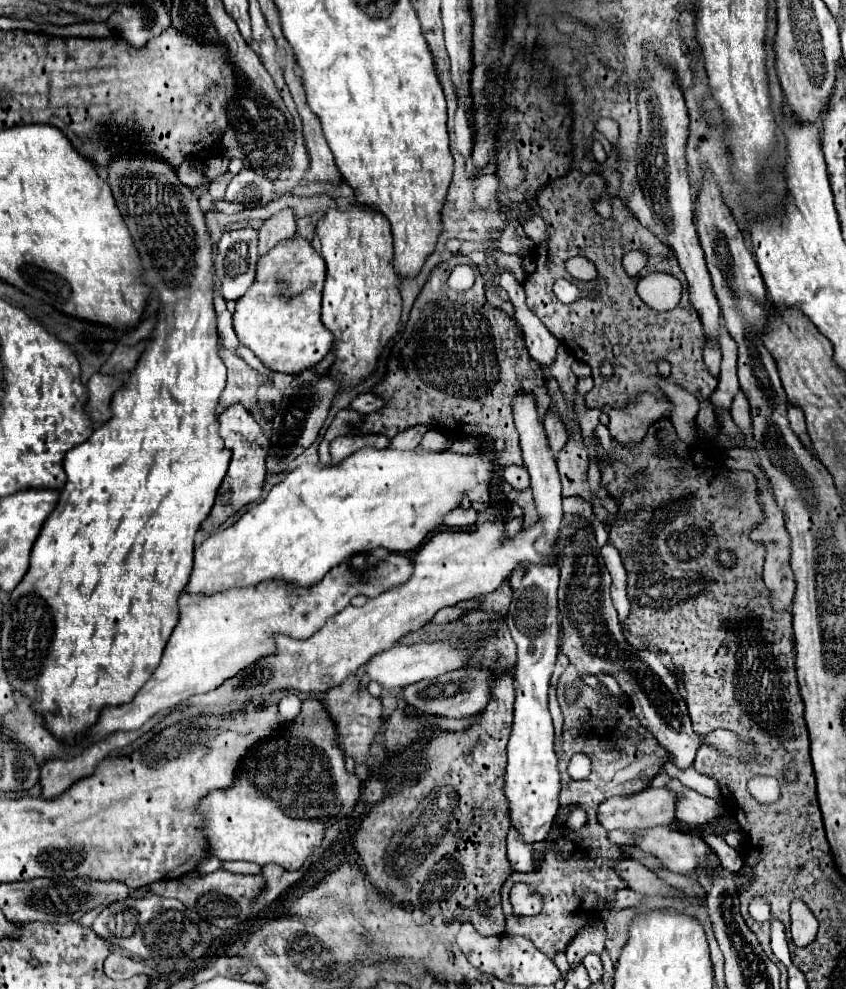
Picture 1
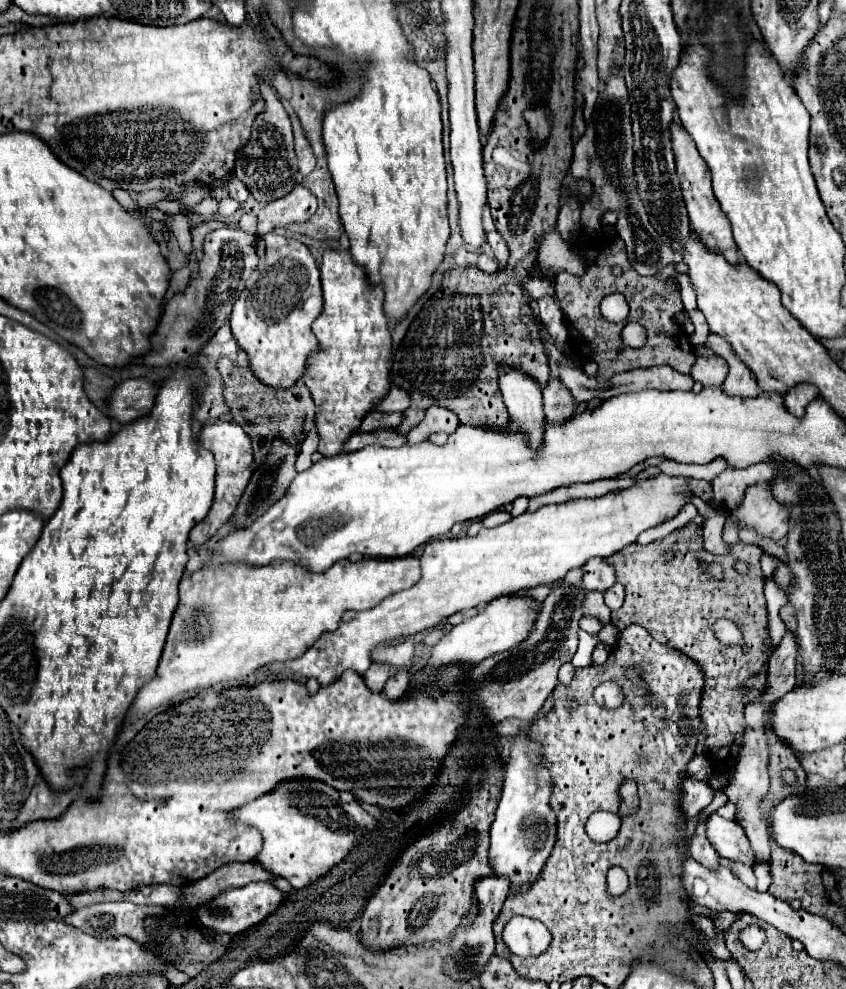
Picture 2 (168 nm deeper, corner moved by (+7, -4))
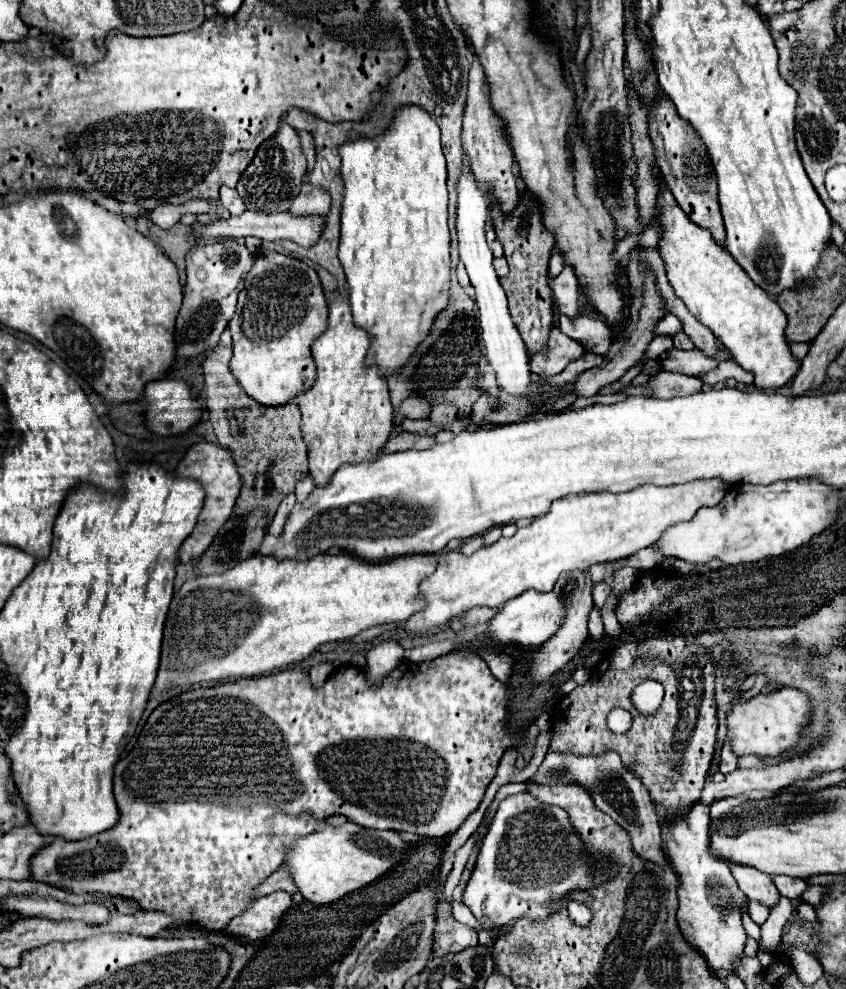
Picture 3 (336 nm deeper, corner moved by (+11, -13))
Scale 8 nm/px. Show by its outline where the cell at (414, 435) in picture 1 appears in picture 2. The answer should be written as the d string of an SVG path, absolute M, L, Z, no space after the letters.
M432 405L426 411L426 417L408 433L408 443L420 443L426 441L428 435L444 431L444 433L452 433L456 431L456 427L460 425L460 421L456 419L456 415L440 405Z

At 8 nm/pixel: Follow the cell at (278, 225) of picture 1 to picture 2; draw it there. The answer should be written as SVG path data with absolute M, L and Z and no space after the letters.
M296 185L288 195L268 203L258 213L258 235L284 227L288 223L308 221L316 211L316 197L304 185Z

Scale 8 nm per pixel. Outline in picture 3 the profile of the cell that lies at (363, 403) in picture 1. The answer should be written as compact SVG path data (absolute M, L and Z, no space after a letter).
M410 396L400 402L400 414L406 418L426 418L430 414L430 406L424 404L424 400Z

